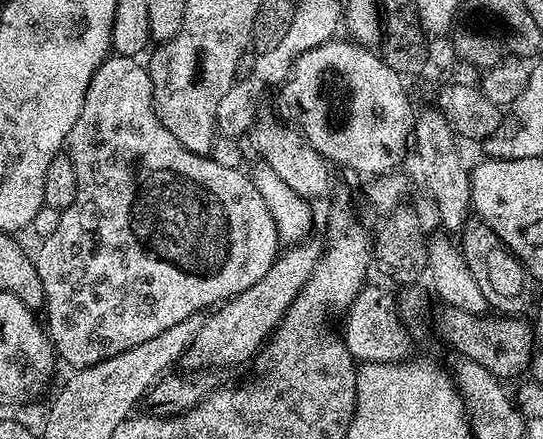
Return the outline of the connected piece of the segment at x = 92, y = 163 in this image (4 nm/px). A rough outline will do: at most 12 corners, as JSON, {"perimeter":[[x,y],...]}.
{"perimeter":[[112,54],[33,255],[91,367],[257,285],[254,178],[185,149]]}

